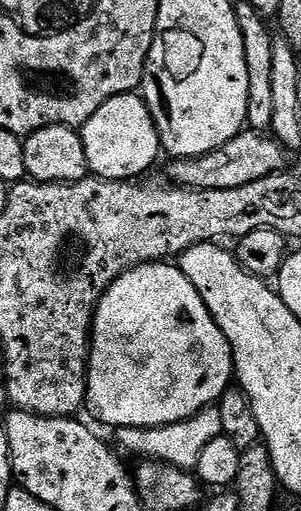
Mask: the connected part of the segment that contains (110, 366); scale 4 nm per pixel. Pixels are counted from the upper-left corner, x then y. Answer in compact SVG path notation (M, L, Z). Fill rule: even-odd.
M155 262L153 264L137 264L127 272L123 272L112 286L108 286L106 293L100 298L97 308L94 310L94 323L90 330L90 361L86 367L86 402L85 407L102 424L107 424L111 430L120 428L163 428L176 422L184 422L192 418L197 412L203 412L206 408L217 405L218 399L231 387L235 379L234 355L230 349L228 338L224 338L224 330L220 330L214 316L204 306L204 298L188 282L188 278L174 262Z

